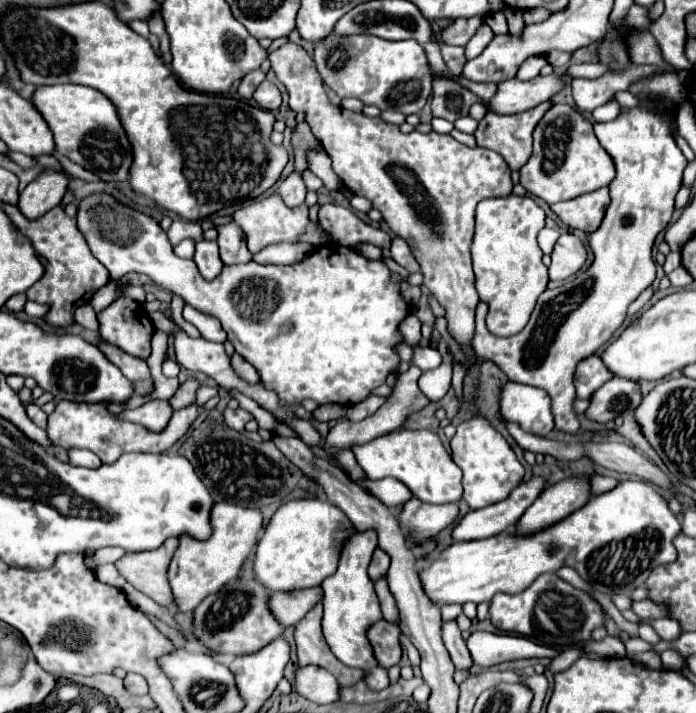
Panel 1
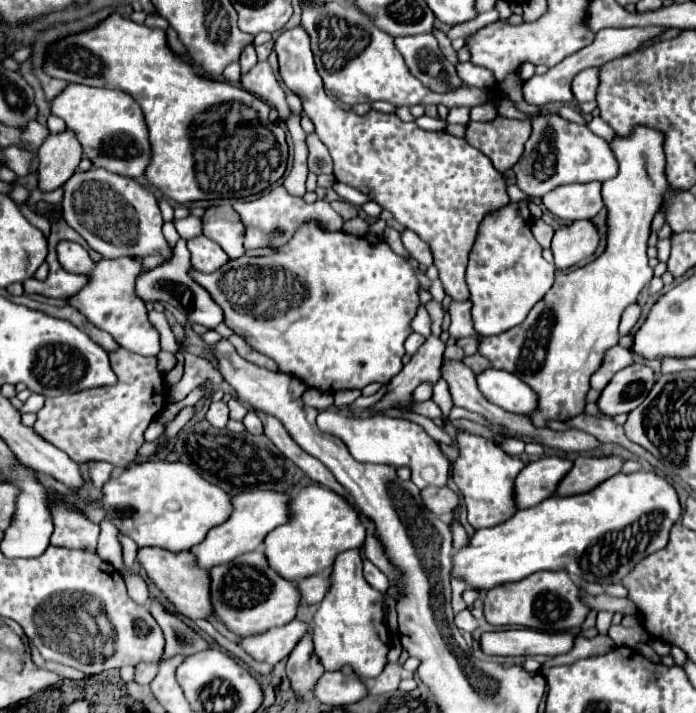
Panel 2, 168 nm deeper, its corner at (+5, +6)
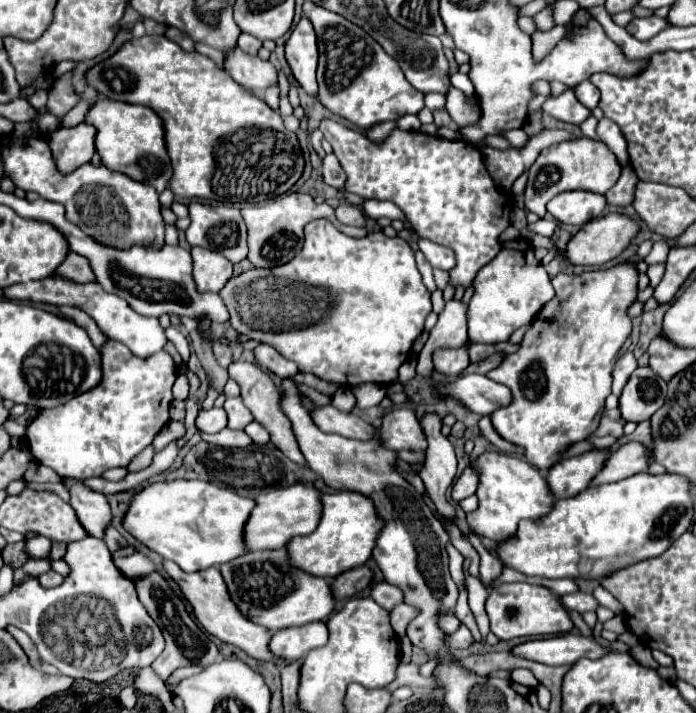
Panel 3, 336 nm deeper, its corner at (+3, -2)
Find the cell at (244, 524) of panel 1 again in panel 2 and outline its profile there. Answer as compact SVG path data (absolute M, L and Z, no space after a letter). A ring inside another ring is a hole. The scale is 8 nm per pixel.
M252 489L252 491L232 495L232 503L234 503L234 511L232 511L230 519L226 523L222 523L220 527L214 527L206 535L206 539L192 549L200 567L212 569L218 563L230 563L230 559L236 559L242 553L258 549L270 531L288 523L288 519L290 519L290 507L288 507L290 497L288 497L288 493L282 493L282 491Z

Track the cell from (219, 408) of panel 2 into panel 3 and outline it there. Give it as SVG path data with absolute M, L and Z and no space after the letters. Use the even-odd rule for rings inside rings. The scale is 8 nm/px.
M212 407L208 411L200 411L196 419L196 427L204 433L218 433L226 427L226 411Z

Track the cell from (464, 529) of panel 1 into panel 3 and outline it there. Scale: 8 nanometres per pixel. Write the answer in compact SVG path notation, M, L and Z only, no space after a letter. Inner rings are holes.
M592 449L584 455L558 461L546 475L546 483L554 499L574 497L576 493L584 491L604 465L606 455L608 453L604 449Z

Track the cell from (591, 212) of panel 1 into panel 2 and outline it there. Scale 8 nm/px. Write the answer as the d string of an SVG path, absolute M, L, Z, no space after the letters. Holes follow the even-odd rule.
M574 183L560 185L542 197L542 203L560 219L578 221L592 219L604 207L600 195L600 183Z

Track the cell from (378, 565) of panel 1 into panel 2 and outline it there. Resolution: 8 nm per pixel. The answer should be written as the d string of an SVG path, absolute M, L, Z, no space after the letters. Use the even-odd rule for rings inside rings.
M368 559L364 561L364 579L376 589L376 591L388 591L388 587L390 587L390 583L388 583L388 577L378 569L378 567L374 567Z

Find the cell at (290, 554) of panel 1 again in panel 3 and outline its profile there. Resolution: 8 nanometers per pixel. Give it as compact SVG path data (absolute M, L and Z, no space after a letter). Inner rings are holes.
M338 491L322 495L320 501L322 501L322 517L316 531L306 537L290 539L286 551L288 559L292 559L292 567L300 567L300 571L308 571L310 575L336 577L368 561L382 523L380 519L376 519L376 509L370 503L370 499L360 493Z

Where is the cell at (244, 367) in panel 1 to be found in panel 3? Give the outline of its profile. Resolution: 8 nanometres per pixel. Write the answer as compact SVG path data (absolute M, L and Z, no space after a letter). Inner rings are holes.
M258 345L258 347L254 349L254 359L256 359L256 363L258 363L262 369L266 369L266 371L282 377L282 379L298 373L296 363L280 357L280 355L276 353L276 349L270 347L270 345Z

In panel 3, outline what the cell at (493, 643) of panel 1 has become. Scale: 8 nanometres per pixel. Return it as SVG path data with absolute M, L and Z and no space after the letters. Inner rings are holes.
M566 633L548 639L534 639L520 643L512 649L512 655L530 659L544 665L574 665L578 659L600 659L608 649L600 647L592 637L582 637L578 633Z

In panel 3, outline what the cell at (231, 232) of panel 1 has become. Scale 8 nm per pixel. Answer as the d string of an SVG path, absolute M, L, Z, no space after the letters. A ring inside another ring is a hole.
M190 203L190 227L186 229L186 239L190 245L200 245L212 251L218 251L232 263L240 263L248 255L246 247L246 225L242 221L242 215L236 207L210 207L210 205L200 205L200 203Z

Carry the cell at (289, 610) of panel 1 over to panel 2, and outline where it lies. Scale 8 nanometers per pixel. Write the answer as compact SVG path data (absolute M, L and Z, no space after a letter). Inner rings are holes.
M326 569L318 575L302 579L298 583L298 589L302 591L302 603L308 603L308 605L320 603L330 589L330 575L332 575L332 569Z

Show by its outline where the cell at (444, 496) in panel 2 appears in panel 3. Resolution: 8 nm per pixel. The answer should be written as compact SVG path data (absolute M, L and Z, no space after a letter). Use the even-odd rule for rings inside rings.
M466 467L464 473L458 477L456 485L452 487L452 501L458 503L458 501L462 501L464 497L474 495L476 485L478 485L478 475L476 475L476 471L474 471L472 467Z

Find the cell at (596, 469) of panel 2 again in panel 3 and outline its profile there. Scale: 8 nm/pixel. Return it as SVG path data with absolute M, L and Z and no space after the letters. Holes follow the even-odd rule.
M626 443L618 451L612 451L600 469L600 473L592 479L590 485L604 485L604 483L616 483L626 477L632 477L640 471L648 469L650 457L646 455L644 445L640 443Z

